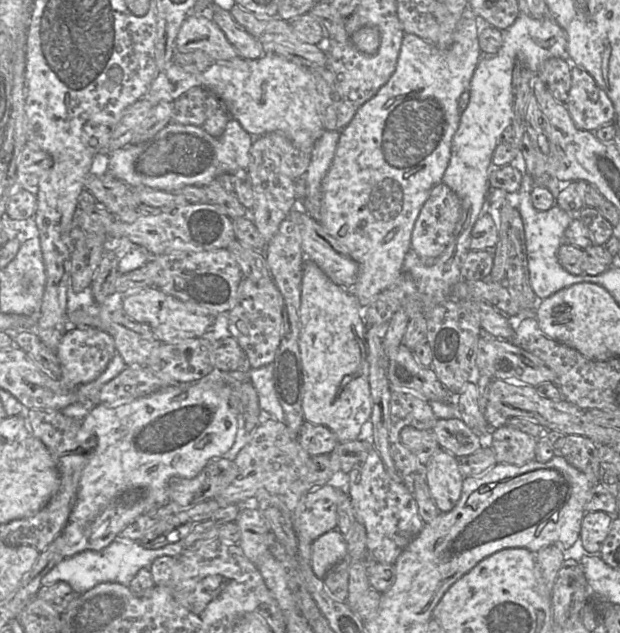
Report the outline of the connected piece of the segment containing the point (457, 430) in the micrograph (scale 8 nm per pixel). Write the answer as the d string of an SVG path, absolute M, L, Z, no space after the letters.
M438 419L432 431L439 446L455 457L471 455L481 448L480 437L462 419Z

